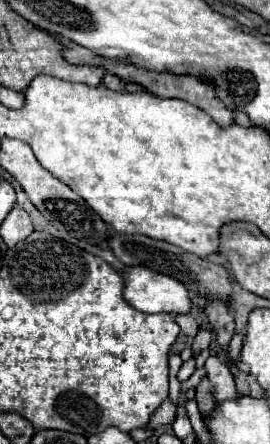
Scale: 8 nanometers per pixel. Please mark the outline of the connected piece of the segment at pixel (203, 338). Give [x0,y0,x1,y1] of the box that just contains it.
[191,329,211,357]

